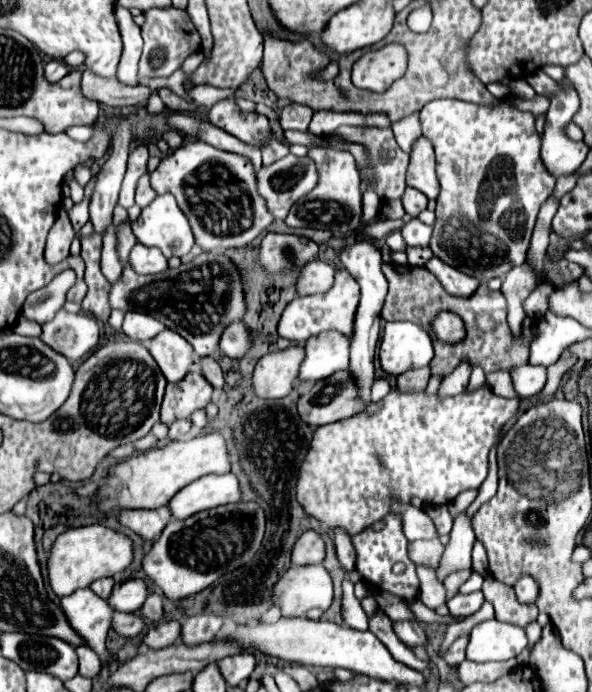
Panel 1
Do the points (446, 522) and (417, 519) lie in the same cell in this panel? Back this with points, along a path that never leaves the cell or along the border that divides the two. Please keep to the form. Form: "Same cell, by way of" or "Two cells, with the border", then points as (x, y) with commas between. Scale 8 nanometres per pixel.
Two cells, with the border (422, 508), (423, 512), (428, 514), (433, 524), (435, 524), (438, 537)

